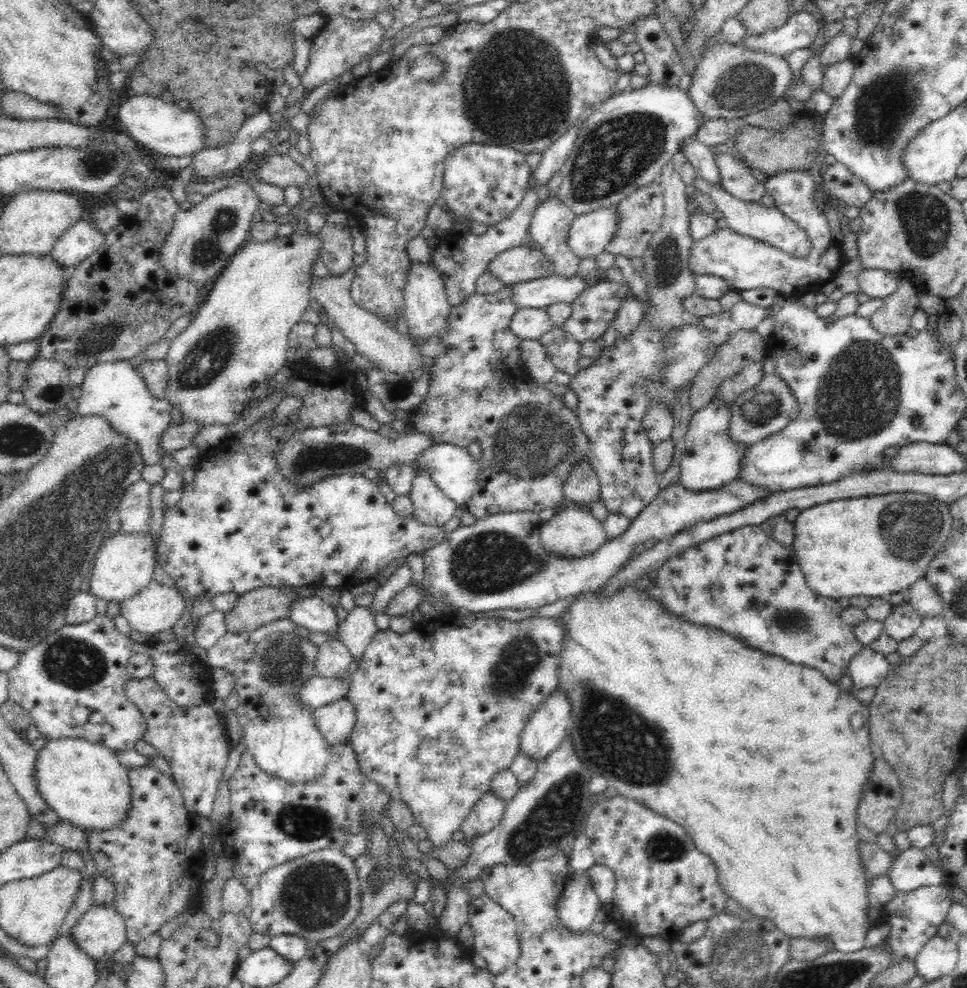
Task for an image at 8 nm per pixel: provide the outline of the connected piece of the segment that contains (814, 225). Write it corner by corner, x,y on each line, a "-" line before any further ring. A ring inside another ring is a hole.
785,169
784,172
769,175
764,182
766,195
772,196
774,206
802,228
810,239
811,249
804,258
793,257
763,240
734,232
728,226
717,228
693,243
688,256
690,273
694,276
719,276
736,291
773,288
785,297
800,297
815,292
821,285
833,280
844,253
840,242
831,236
827,215
814,201
815,181
816,176
810,174
808,169

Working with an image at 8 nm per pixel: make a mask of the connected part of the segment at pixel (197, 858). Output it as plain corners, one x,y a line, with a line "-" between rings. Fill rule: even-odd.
146,764
127,770
130,788
129,810
115,828
104,831
84,831
85,848
95,863
97,873
112,883
112,907
124,917
126,943
138,944
154,936
166,923
172,923
180,913
200,910
201,889
204,883
204,836
194,816
185,808
184,800
173,777
164,775

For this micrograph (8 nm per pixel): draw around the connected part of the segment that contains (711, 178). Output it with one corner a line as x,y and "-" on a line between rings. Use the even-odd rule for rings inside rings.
688,136
680,140
678,150
684,153
686,160
694,167
698,178
720,186
720,173
718,173
711,146
702,144
695,136

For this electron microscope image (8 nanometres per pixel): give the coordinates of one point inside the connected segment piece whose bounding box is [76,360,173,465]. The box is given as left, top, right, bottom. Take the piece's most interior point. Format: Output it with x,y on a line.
117,391

